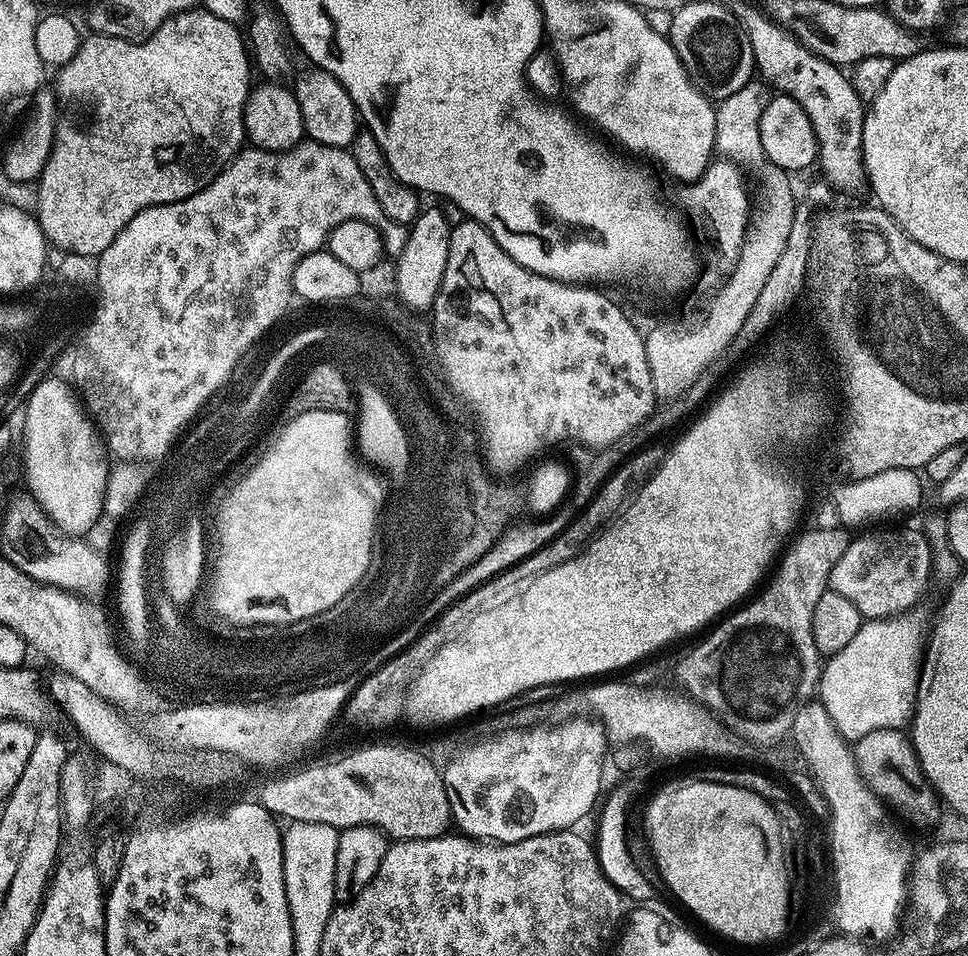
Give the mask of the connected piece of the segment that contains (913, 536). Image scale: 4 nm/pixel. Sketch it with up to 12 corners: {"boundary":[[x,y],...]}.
{"boundary":[[919,527],[860,534],[828,586],[861,617],[905,613],[933,575]]}

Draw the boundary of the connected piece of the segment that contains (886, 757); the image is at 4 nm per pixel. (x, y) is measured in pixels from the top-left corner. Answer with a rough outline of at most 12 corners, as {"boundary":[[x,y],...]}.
{"boundary":[[870,730],[854,742],[864,785],[916,828],[942,801],[911,735]]}

